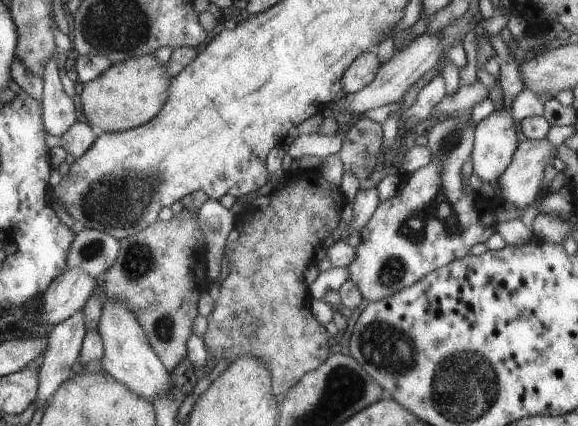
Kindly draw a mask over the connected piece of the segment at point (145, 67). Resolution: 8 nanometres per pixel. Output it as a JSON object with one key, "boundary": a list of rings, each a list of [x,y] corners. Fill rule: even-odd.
{"boundary":[[[153,54],[130,57],[111,63],[92,81],[78,85],[82,114],[97,132],[115,133],[136,128],[152,121],[169,100],[171,76],[166,64],[158,63]]]}

